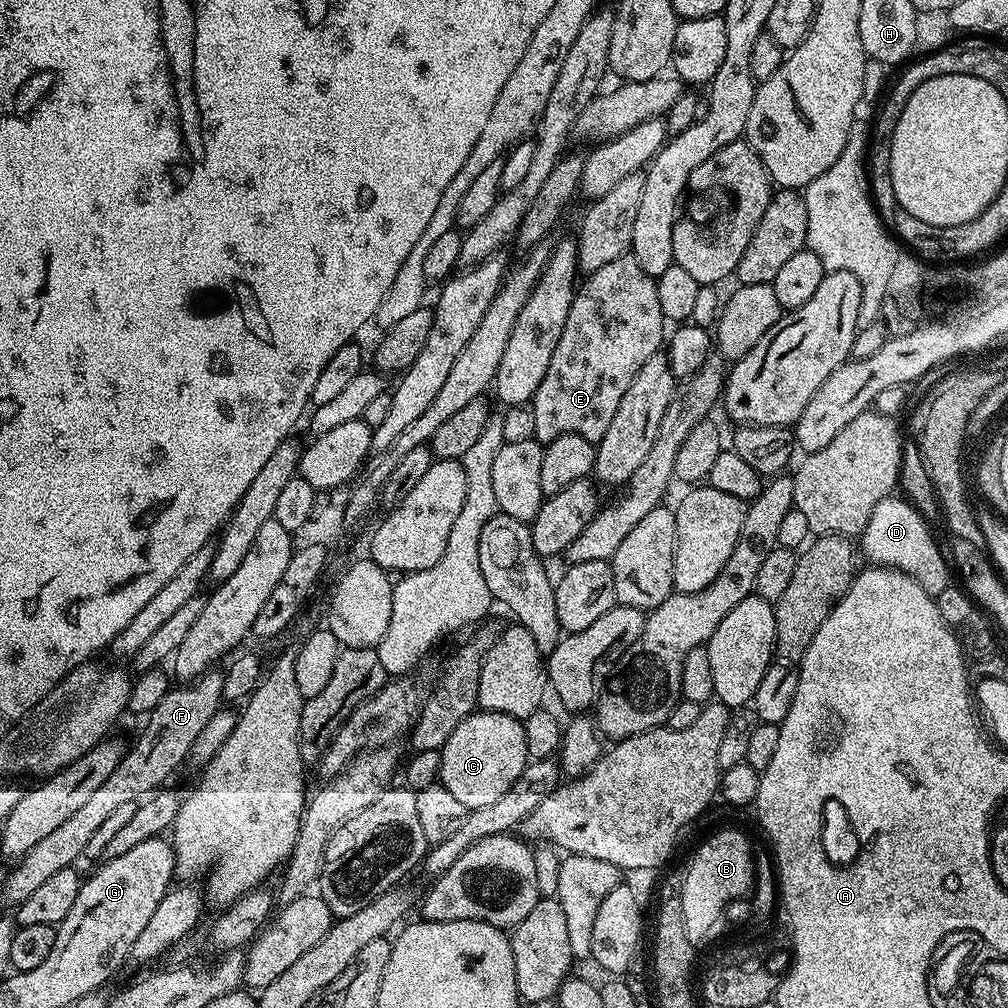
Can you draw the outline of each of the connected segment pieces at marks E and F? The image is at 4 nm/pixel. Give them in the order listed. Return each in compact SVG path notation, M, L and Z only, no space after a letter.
M631 254L614 258L614 262L606 262L606 266L587 273L585 280L588 281L575 289L566 324L554 348L550 366L530 401L532 428L536 431L533 433L535 439L543 445L548 445L562 435L580 435L586 440L599 442L602 434L606 434L614 414L618 414L618 402L622 402L622 394L630 390L634 374L642 370L644 363L655 352L661 351L666 340L666 321L662 306L658 306L655 279L646 274L642 266L638 266Z
M205 672L197 680L176 687L168 691L166 698L158 702L153 712L148 713L143 721L144 733L130 744L122 762L114 766L114 774L110 774L110 778L106 778L106 782L98 786L97 792L71 818L66 818L62 826L55 828L48 837L42 838L42 842L38 842L34 850L30 850L15 863L13 868L16 869L4 880L6 903L18 906L26 902L26 898L30 898L30 894L39 890L49 878L54 878L58 870L73 867L77 863L75 860L84 856L86 842L90 842L98 826L102 826L102 821L115 808L126 802L143 801L157 788L167 785L171 781L168 779L175 774L176 767L188 760L188 751L190 746L194 746L194 738L202 734L206 722L210 722L210 718L214 718L214 714L221 711L225 703L224 672Z

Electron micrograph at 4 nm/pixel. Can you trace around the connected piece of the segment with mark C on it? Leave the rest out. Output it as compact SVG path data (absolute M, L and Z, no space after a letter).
M477 710L471 712L462 722L458 722L458 730L446 738L444 747L440 749L442 766L440 767L439 783L444 785L462 806L469 810L478 806L490 806L490 802L498 802L514 782L518 782L518 774L530 763L530 757L526 750L526 734L524 725L517 717L507 716L501 712L485 712Z

